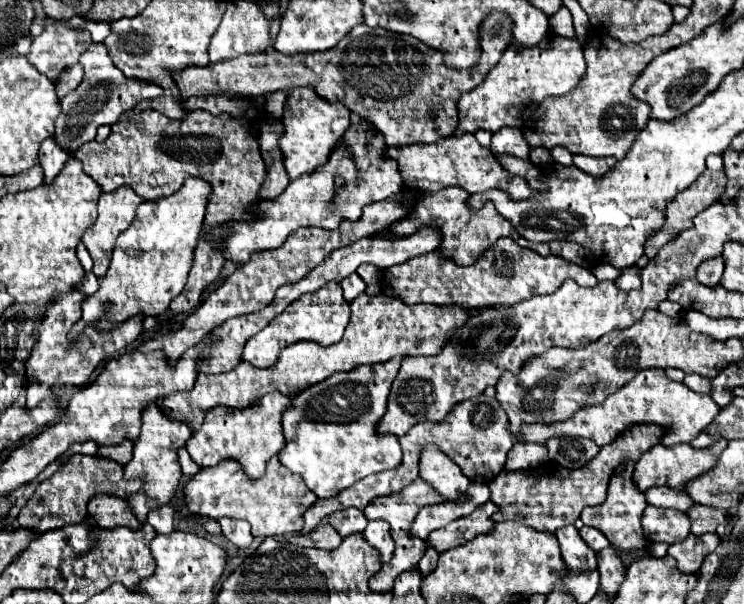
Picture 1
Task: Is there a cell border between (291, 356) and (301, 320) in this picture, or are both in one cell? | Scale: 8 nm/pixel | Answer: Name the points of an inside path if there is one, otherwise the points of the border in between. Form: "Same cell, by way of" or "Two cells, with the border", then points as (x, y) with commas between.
Two cells, with the border (253, 365), (259, 368), (272, 367), (286, 347), (303, 340), (323, 346), (336, 343)

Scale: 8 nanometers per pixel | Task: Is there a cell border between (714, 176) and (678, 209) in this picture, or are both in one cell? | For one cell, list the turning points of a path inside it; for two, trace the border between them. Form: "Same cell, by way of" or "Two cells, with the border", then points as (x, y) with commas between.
Same cell, by way of (704, 196)

